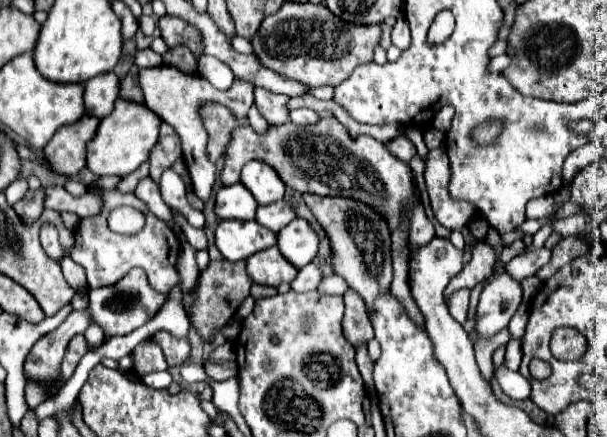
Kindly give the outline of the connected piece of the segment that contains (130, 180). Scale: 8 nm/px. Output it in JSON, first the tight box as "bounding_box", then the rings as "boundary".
{"bounding_box":[118,164,148,192],"boundary":[[[142,164],[138,170],[134,170],[132,174],[128,174],[126,178],[122,178],[122,182],[118,184],[118,190],[120,192],[134,192],[138,180],[144,178],[144,176],[148,176],[148,164]]]}

